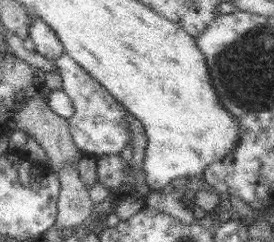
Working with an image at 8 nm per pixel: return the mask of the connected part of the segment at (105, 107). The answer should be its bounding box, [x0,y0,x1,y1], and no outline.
[52,53,132,157]

